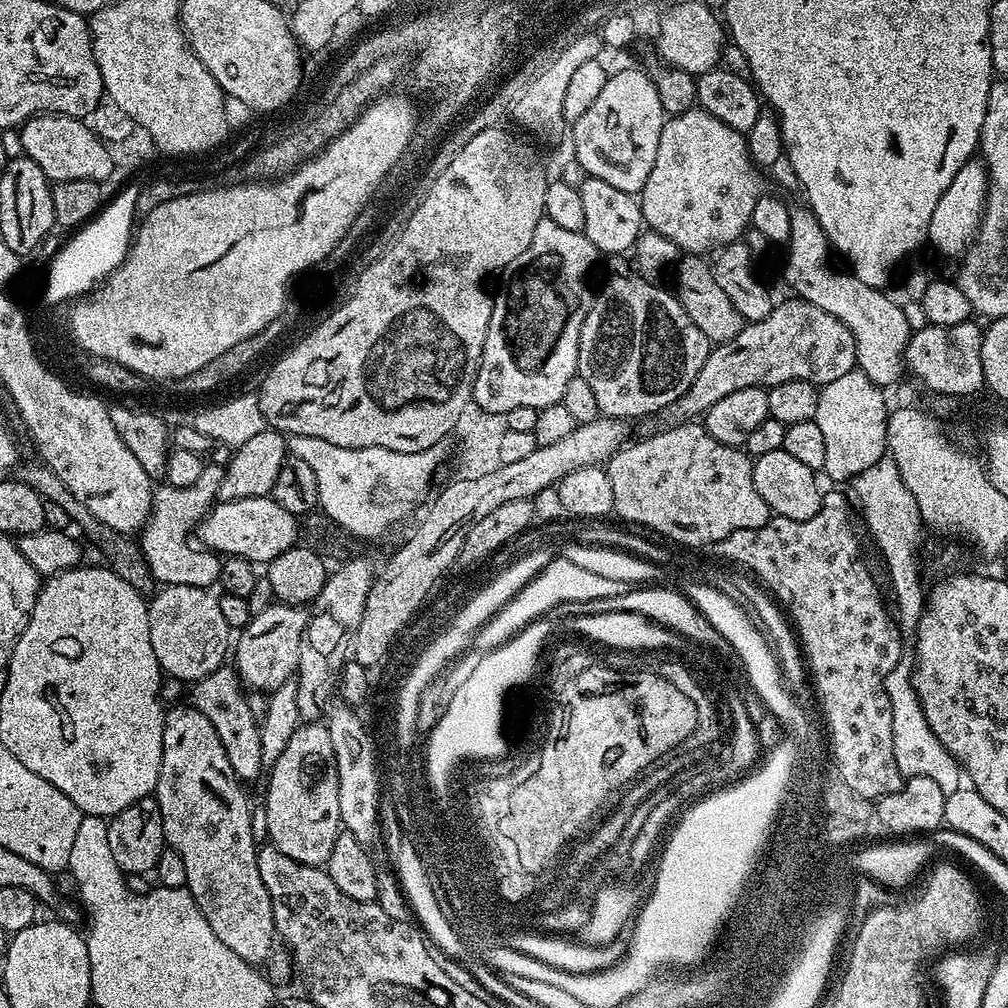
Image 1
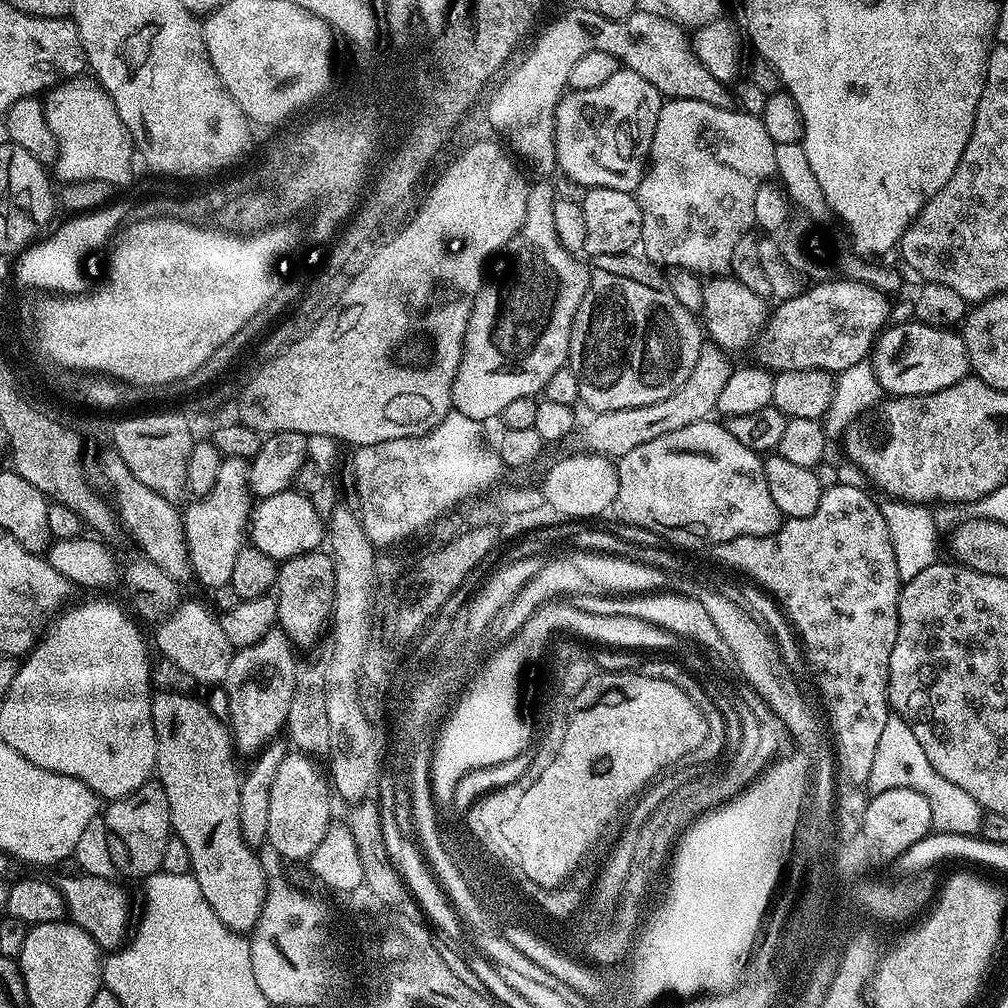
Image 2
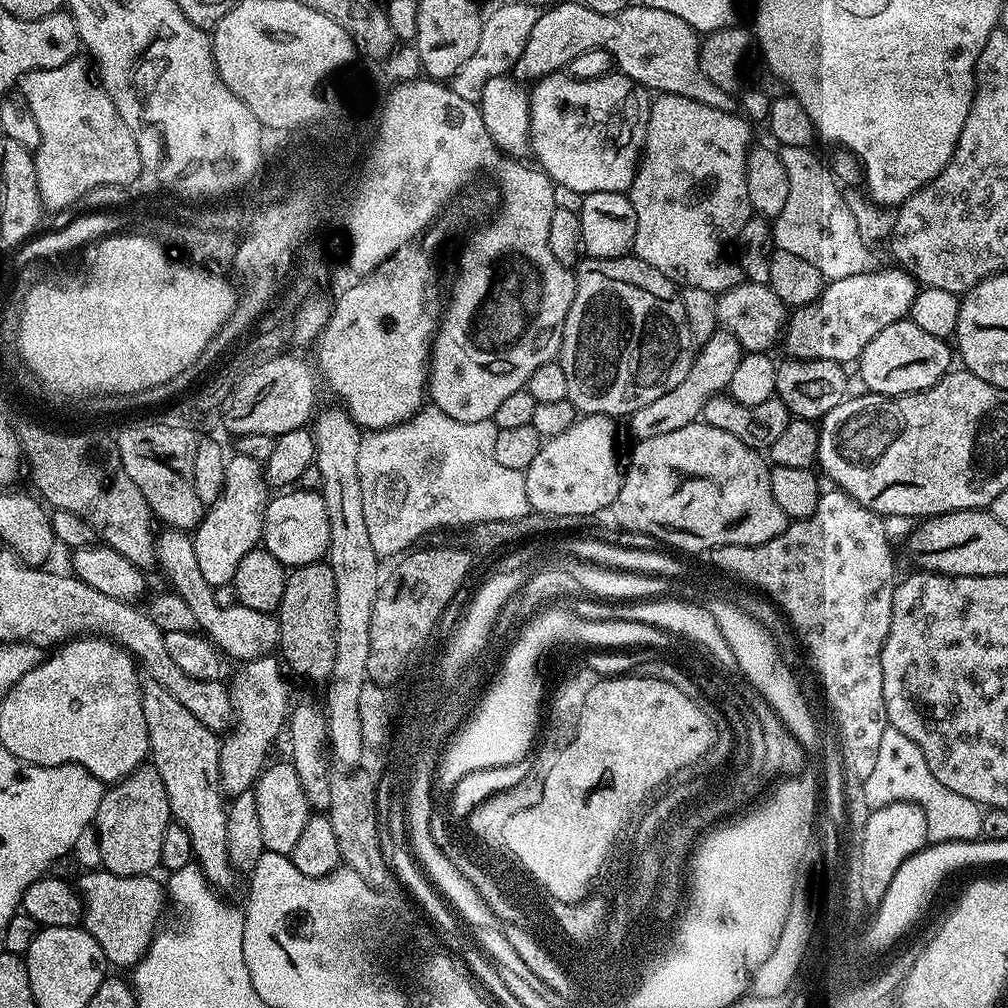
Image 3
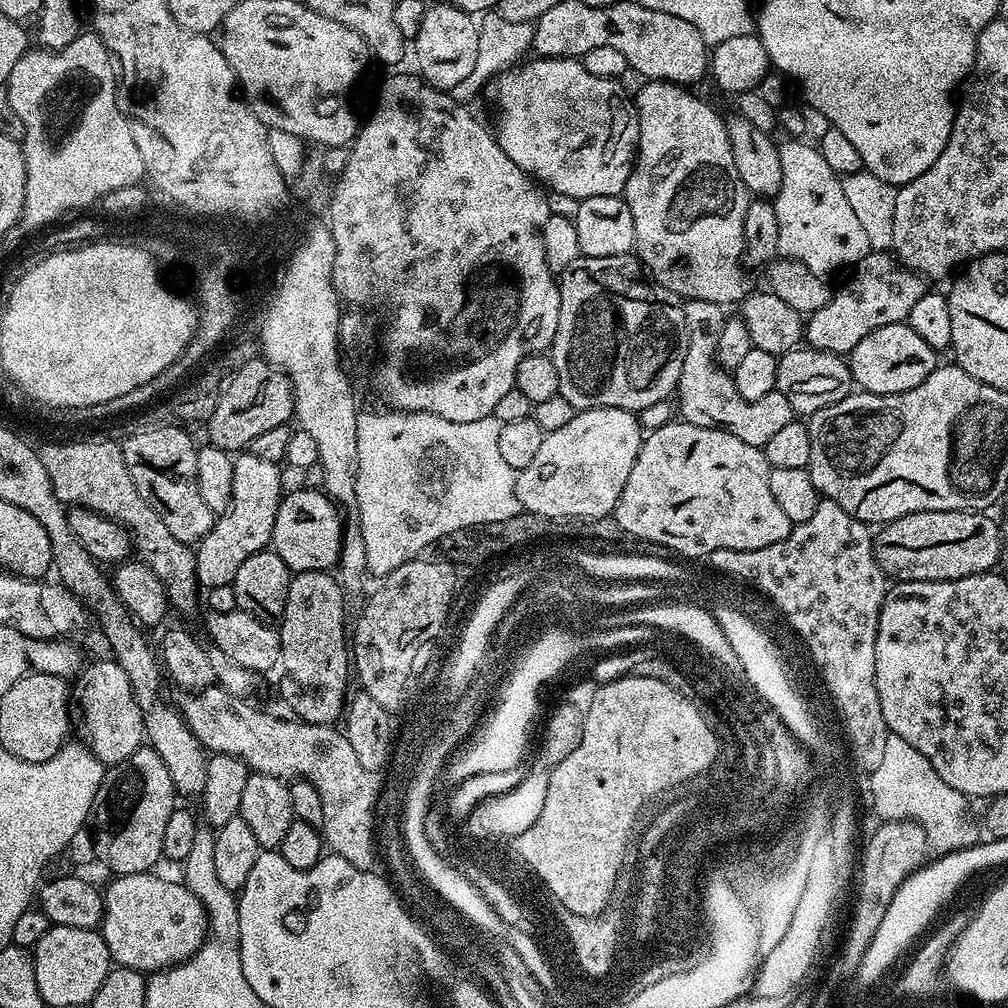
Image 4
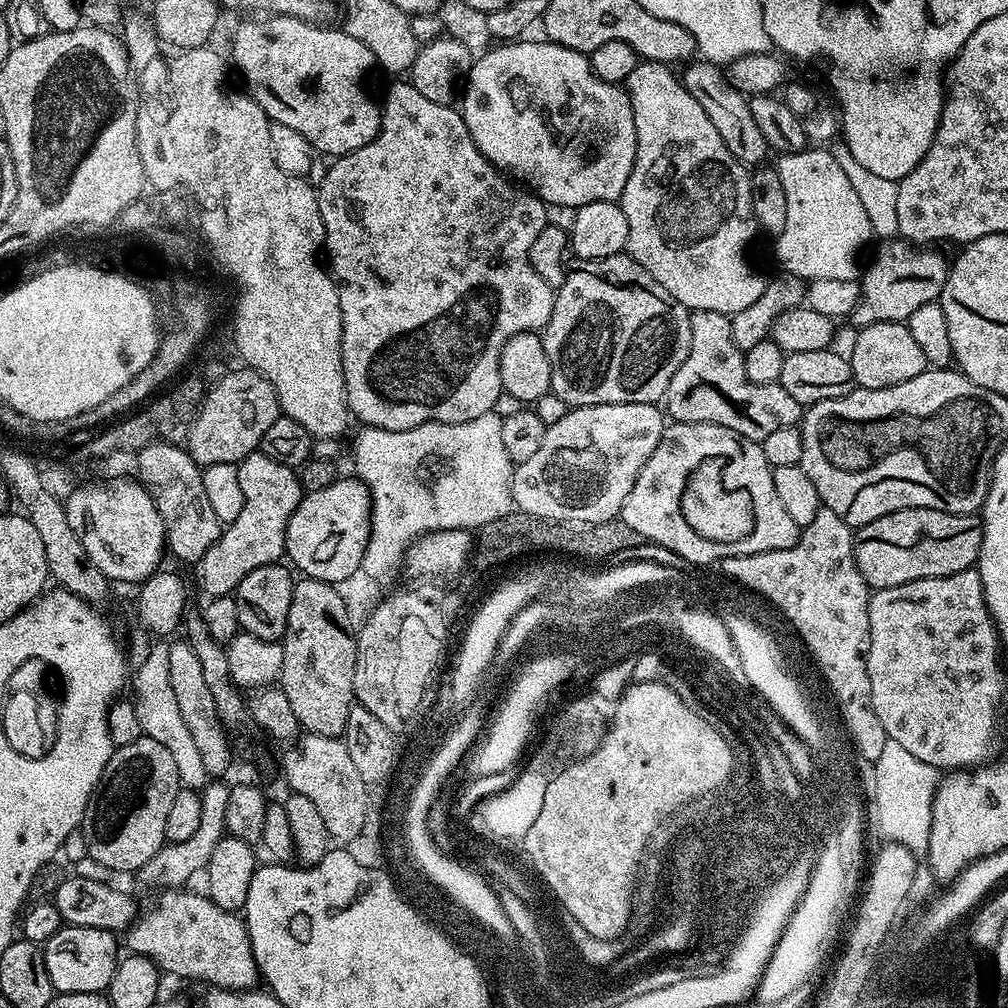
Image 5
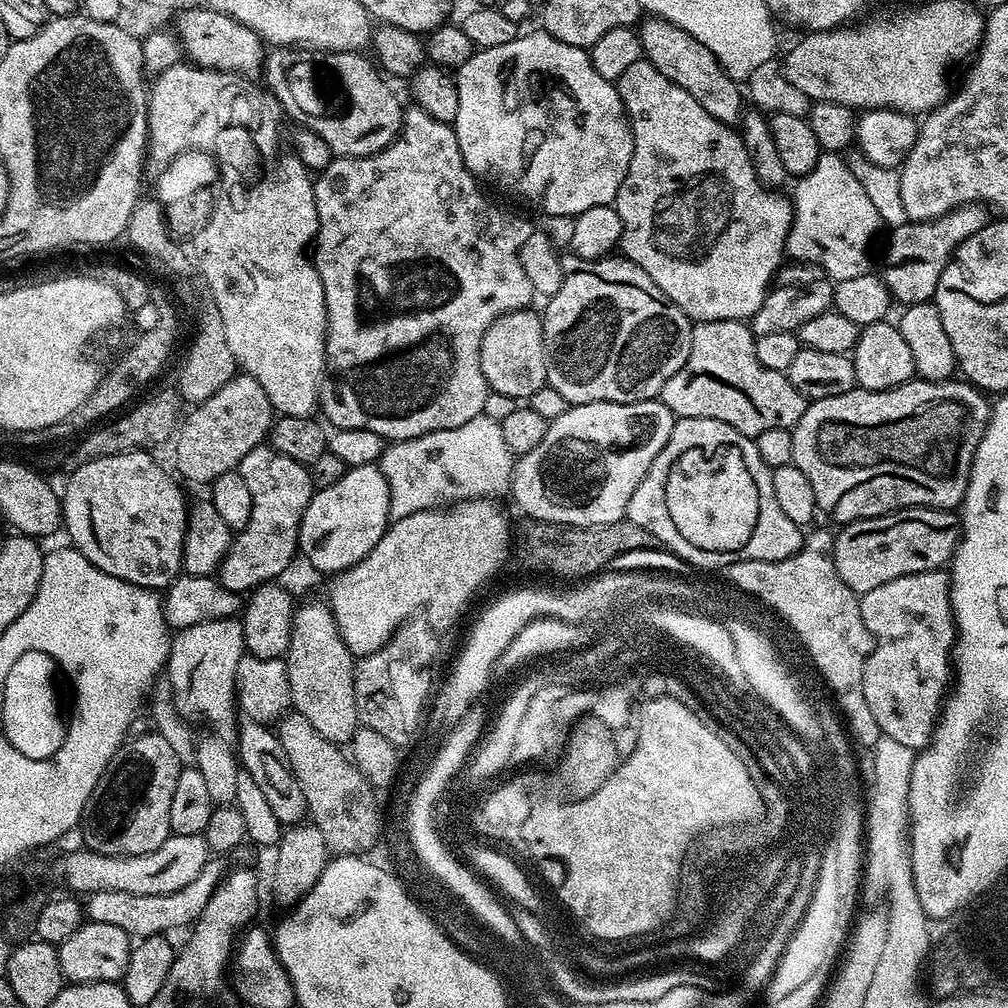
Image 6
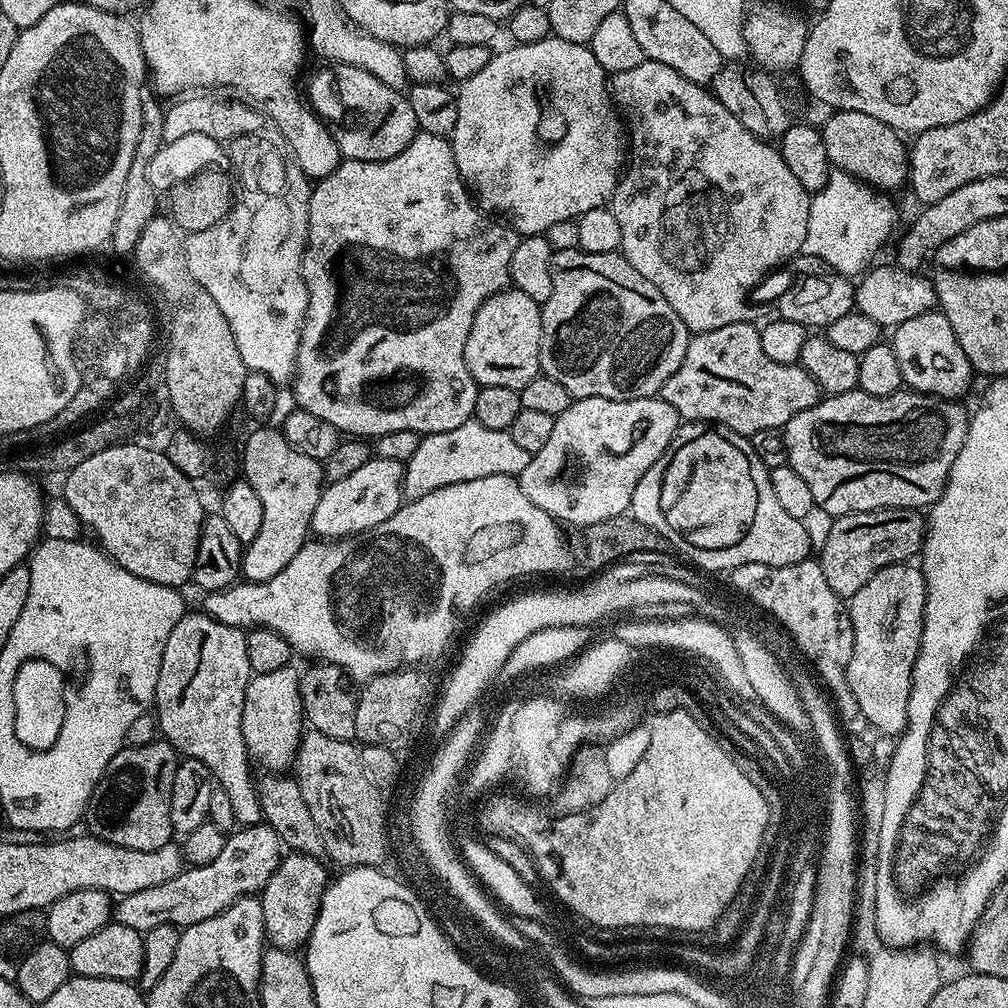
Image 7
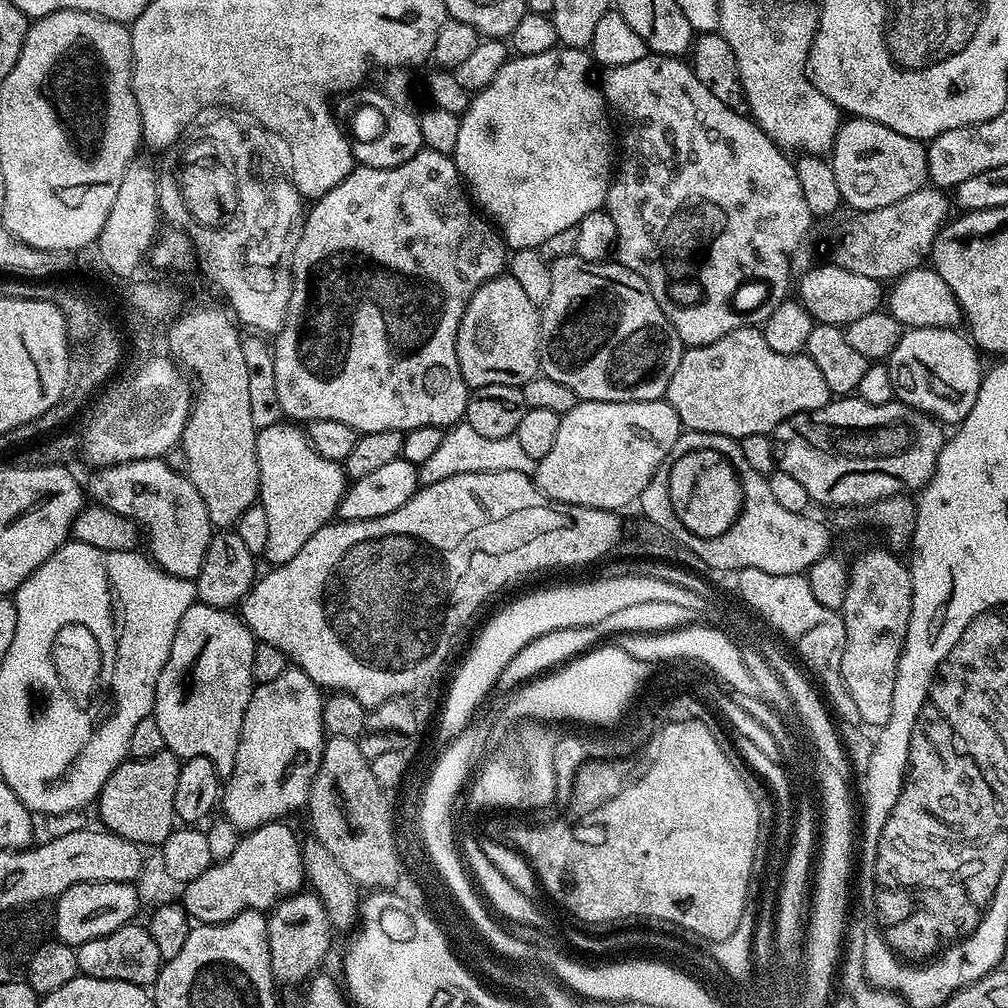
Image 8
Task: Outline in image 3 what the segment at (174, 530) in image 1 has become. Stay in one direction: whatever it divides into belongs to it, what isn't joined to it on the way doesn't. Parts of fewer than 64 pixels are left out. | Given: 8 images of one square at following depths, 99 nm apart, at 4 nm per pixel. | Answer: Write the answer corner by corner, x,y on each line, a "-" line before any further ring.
235,454
229,455
222,494
213,504
207,505
204,517
196,525
192,536
194,554
198,558
198,570
202,570
202,578
206,578
206,582
213,588
231,584
238,570
238,562
242,562
242,558
246,558
246,554
250,554
250,550
254,550
261,543
264,535
264,511
268,508
269,499
270,485
265,479
265,469
261,461

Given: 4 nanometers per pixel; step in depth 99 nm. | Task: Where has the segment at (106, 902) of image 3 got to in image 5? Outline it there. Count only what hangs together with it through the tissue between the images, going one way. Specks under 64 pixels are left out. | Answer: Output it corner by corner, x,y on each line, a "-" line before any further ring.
188,890
161,891
156,904
137,915
126,932
127,951
149,956
167,975
169,972
184,980
209,980
209,985
230,992
255,989
262,977
243,915
218,906
207,895
184,891

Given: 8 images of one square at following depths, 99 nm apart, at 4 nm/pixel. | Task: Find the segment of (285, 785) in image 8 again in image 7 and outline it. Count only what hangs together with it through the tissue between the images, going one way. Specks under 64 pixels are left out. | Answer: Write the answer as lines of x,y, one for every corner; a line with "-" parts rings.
289,666
270,674
255,674
246,686
242,706
242,731
246,734
248,755
272,774
280,774
293,767
302,733
306,728
304,707
300,697
299,671

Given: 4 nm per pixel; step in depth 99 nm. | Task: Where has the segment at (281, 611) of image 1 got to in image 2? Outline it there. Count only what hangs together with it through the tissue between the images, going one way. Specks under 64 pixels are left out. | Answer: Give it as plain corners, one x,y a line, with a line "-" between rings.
274,627
258,640
233,651
230,666
222,685
228,699
227,723
232,733
232,743
244,752
259,753
271,740
277,739
288,723
290,698
294,698
298,687
296,681
296,652
287,632

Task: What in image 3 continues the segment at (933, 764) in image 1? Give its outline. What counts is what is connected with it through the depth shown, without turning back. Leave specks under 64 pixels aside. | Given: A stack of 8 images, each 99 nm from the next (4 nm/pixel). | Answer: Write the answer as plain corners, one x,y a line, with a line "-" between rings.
889,726
886,734
882,734
882,743
878,746
878,759
870,778
864,781
865,802
869,809
881,808
899,800
908,800
917,804
926,814
928,838
932,842
946,840
975,841
982,833
984,812
981,805
970,798
962,798
962,794
954,794
954,790
946,790
934,774
930,774
930,766
926,766
926,758
906,734

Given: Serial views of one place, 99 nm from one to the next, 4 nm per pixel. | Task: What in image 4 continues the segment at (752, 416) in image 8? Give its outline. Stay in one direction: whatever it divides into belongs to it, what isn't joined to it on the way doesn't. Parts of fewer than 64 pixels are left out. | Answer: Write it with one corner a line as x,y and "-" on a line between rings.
684,300
683,305
688,331
686,362
682,362
682,374
678,385
678,412
679,415
680,412
684,415
681,416
683,423
703,428
717,428
734,434
734,438
742,438
742,442
750,446
763,448
781,426
786,426
786,422
794,419
790,402
786,402
786,398
782,398
778,391
757,400
742,398
742,394
738,394
734,386
731,375
716,361
718,334
722,334
722,326
726,319
725,305
701,300

